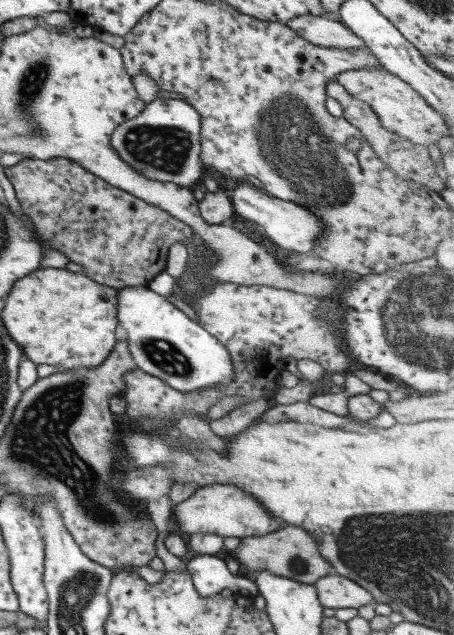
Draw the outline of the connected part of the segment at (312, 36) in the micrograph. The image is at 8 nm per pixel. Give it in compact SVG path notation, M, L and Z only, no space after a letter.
M300 16L290 20L286 25L290 29L296 30L303 38L306 38L306 41L318 47L330 49L365 47L363 39L359 38L345 24L324 16Z

